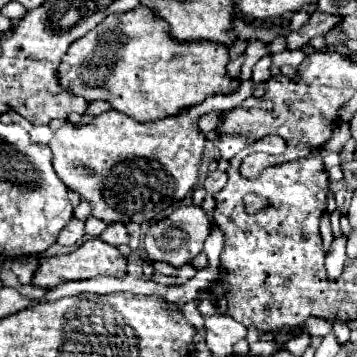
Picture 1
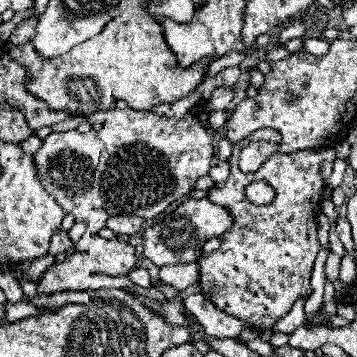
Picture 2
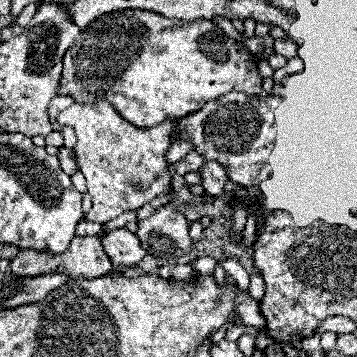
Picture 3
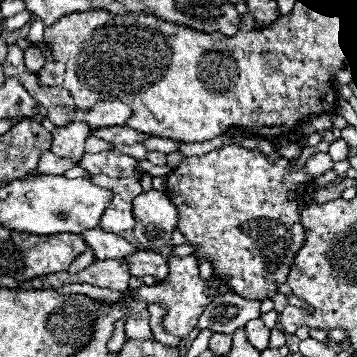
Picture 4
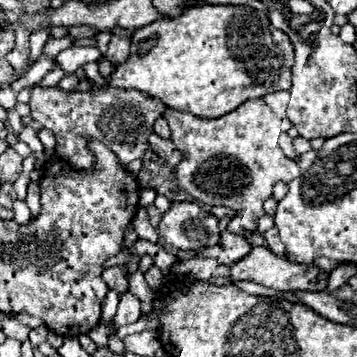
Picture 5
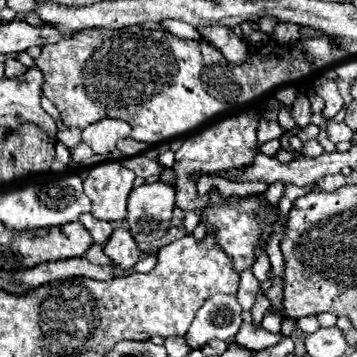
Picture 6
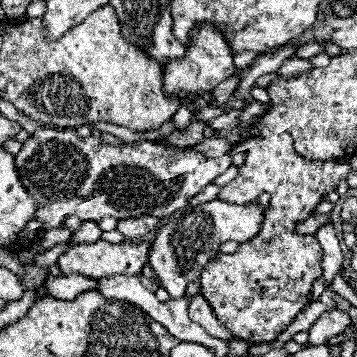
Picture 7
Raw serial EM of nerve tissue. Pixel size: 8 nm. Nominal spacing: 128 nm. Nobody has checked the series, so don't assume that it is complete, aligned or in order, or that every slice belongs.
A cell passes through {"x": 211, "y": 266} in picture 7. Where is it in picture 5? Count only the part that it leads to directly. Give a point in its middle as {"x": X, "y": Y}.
{"x": 52, "y": 268}

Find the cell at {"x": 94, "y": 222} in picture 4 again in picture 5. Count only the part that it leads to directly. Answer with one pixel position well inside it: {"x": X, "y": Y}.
{"x": 350, "y": 205}

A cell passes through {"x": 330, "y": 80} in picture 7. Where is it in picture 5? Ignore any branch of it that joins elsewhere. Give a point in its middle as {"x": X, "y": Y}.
{"x": 122, "y": 119}

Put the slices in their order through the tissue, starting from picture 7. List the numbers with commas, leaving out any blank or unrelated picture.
7, 2, 1, 5, 3, 6, 4

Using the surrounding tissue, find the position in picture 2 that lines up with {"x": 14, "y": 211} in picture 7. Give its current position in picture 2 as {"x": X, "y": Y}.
{"x": 24, "y": 215}

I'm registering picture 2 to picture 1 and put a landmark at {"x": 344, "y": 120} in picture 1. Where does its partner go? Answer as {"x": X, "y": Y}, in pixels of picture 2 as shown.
{"x": 346, "y": 112}

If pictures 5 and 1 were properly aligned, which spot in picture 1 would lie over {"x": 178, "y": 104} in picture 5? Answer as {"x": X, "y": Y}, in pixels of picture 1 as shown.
{"x": 182, "y": 112}

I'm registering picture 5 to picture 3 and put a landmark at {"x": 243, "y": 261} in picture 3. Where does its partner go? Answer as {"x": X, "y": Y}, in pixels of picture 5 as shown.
{"x": 118, "y": 249}

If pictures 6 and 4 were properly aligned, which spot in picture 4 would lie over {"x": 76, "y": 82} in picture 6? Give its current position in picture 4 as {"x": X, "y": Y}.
{"x": 68, "y": 70}

